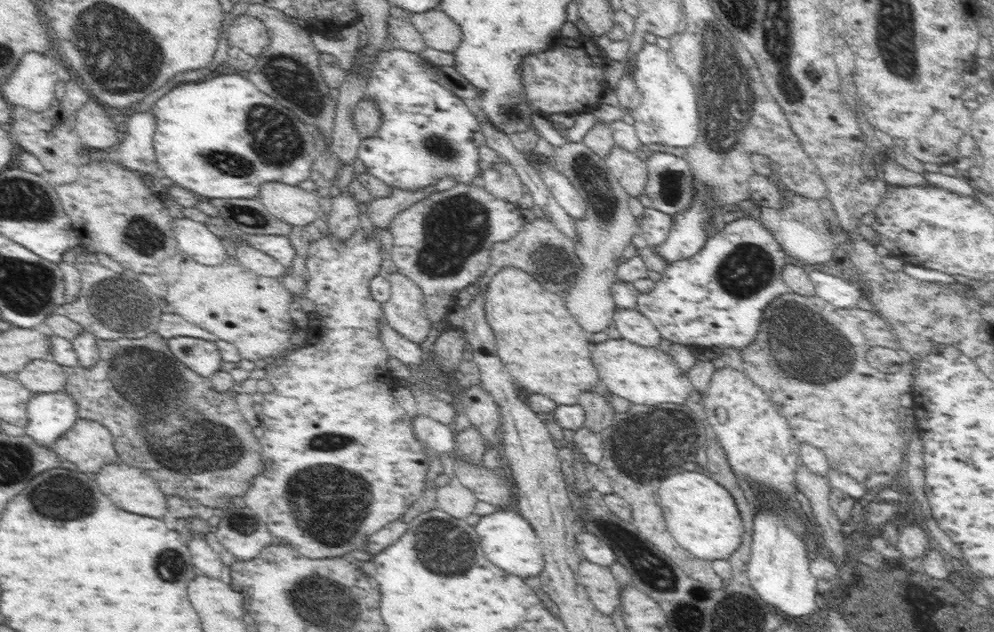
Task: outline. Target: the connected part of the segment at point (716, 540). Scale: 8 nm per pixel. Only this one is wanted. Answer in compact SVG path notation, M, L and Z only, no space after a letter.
M680 470L662 480L658 487L659 506L668 530L677 544L685 548L698 562L708 564L712 560L727 560L743 542L744 524L734 498L726 488L699 471Z

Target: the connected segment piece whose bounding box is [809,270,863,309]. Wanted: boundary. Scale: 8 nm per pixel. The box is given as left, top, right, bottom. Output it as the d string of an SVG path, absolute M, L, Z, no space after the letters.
M809 270L809 277L815 287L815 295L817 298L824 298L828 302L832 302L840 308L856 308L856 303L862 294L860 288L856 288L854 284L844 282L842 278L830 276L822 272Z

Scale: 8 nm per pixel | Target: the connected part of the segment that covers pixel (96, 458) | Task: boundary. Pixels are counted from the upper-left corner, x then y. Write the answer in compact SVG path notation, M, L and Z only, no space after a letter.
M78 418L62 436L59 436L52 445L56 449L56 458L64 458L74 462L80 470L92 470L92 474L100 472L102 466L112 464L118 461L115 448L113 448L113 440L111 432L99 422Z

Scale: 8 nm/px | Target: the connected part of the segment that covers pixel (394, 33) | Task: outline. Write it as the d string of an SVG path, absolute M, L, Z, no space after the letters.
M392 6L387 19L387 27L397 48L412 53L422 52L427 45L421 34L412 25L411 16L409 11Z

